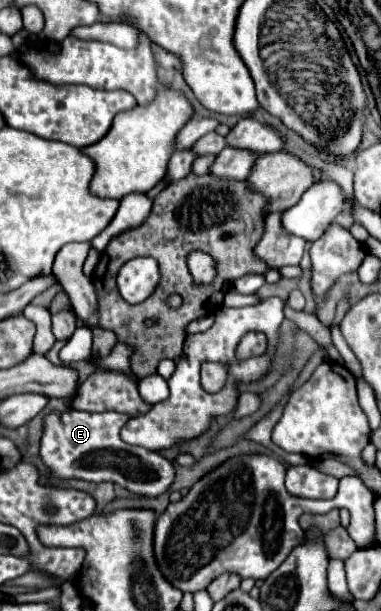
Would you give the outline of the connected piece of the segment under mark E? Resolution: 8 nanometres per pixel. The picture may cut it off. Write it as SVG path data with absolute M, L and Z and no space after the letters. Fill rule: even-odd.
M76 411L72 413L52 413L46 417L44 435L40 441L42 461L50 467L54 477L90 477L90 481L104 483L110 481L114 485L124 487L126 491L138 497L156 499L170 489L174 483L174 465L164 459L160 453L126 445L120 439L120 429L124 421L130 417L124 413L88 413ZM142 485L158 485L158 487L142 487Z

